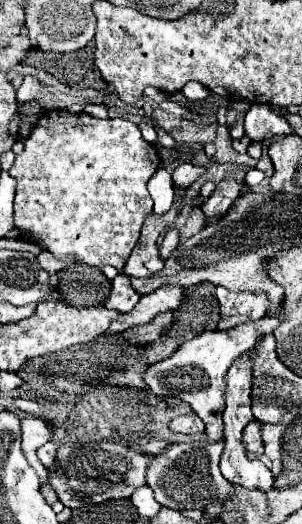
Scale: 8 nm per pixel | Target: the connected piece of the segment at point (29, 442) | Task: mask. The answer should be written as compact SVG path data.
M27 417L22 420L22 450L42 482L46 482L46 478L48 478L48 470L38 460L36 448L42 446L44 442L48 442L56 430L58 430L58 426L50 420L44 420L44 418Z

